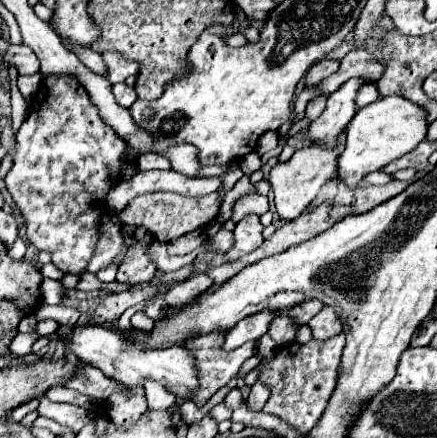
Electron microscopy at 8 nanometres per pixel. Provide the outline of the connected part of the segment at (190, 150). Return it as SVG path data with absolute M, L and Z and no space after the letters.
M189 143L171 145L169 149L165 149L163 157L169 159L171 169L175 169L177 173L183 173L187 177L199 177L199 171L203 167L199 161L197 147L189 145Z

